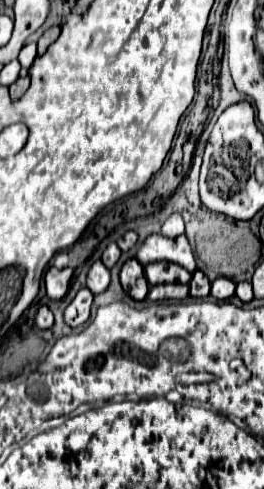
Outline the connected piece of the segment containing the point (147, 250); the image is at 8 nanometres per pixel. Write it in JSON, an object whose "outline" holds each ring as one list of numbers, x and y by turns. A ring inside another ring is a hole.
{"outline":[[149,235,137,253,137,261,141,265,157,261,179,263,189,273,195,271,195,257,185,235,179,235,177,239,169,239,163,235]]}

